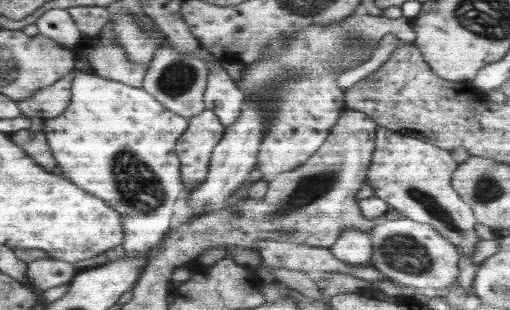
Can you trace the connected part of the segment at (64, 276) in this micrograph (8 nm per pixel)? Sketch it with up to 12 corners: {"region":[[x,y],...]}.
{"region":[[48,255],[28,262],[26,276],[41,291],[64,285],[74,264]]}

